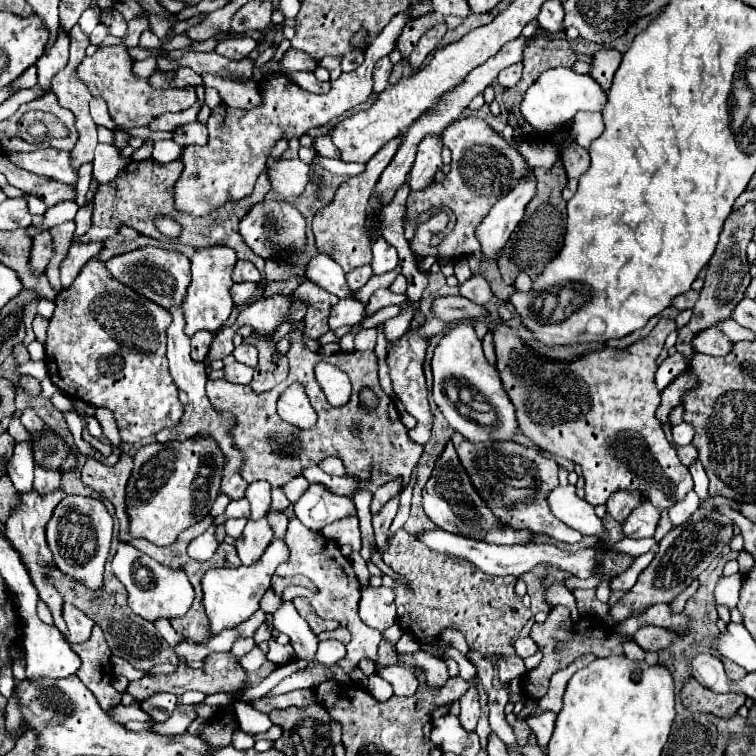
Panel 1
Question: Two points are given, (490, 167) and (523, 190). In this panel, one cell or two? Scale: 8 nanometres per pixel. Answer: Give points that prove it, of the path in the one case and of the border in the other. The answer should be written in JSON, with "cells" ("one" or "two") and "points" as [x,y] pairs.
{"cells":"two","points":[[479,226],[489,213],[489,210],[504,196],[504,193],[509,191],[514,186],[514,183],[517,183],[526,174],[528,167]]}

